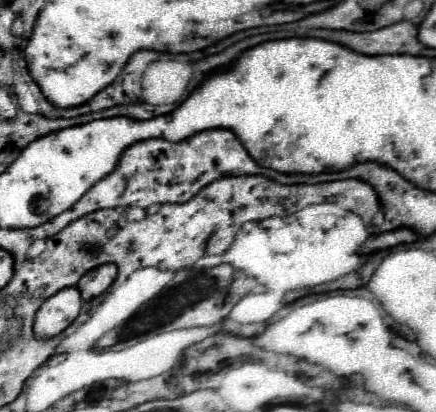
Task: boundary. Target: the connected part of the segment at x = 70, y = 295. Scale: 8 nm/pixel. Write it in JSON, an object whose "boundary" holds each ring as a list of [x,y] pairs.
{"boundary":[[[63,288],[55,296],[47,298],[37,310],[37,322],[33,332],[37,338],[53,338],[61,334],[81,310],[81,294],[77,288]]]}

